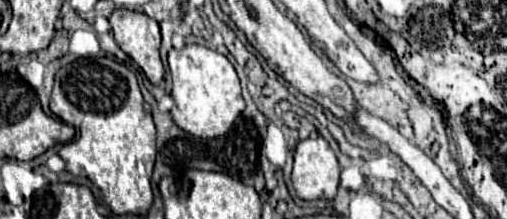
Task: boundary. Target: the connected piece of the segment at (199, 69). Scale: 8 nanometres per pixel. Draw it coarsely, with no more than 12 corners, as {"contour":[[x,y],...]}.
{"contour":[[202,45],[168,53],[170,115],[200,139],[244,111],[234,65]]}

